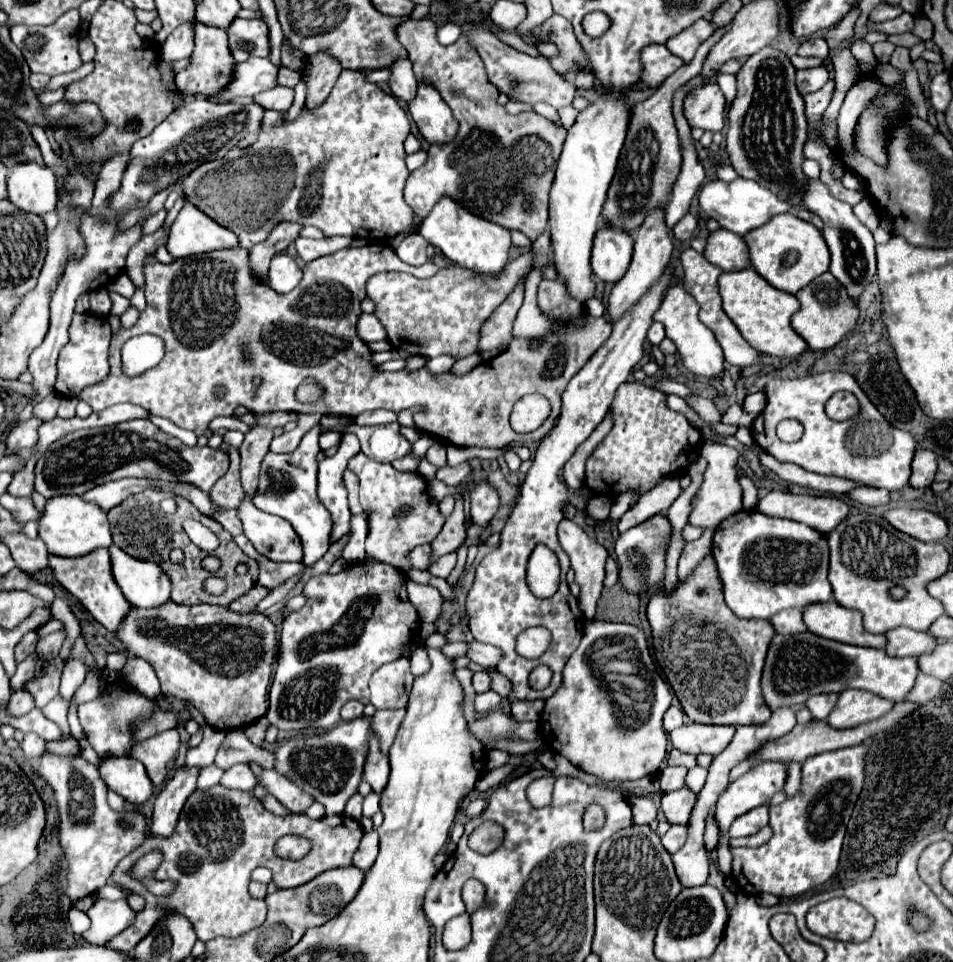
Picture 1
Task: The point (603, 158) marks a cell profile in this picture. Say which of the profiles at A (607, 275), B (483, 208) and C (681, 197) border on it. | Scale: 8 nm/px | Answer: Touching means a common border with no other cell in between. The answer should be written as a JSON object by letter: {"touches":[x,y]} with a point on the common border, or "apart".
{"A":{"touches":[591,251]},"B":{"touches":[553,179]},"C":"apart"}

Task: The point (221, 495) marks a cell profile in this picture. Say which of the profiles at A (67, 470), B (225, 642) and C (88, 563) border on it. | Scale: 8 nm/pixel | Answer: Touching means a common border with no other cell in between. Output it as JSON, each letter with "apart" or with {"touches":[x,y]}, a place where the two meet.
{"A":{"touches":[225,473]},"B":"apart","C":"apart"}

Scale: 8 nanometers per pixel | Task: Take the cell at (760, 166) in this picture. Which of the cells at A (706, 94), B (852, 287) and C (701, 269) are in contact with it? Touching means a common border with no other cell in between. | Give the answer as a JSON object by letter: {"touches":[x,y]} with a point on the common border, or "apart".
{"A":{"touches":[726,119]},"B":{"touches":[803,191]},"C":"apart"}

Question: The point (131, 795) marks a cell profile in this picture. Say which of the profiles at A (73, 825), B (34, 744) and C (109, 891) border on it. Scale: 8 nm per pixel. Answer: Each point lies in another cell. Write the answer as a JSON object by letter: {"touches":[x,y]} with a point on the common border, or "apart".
{"A":{"touches":[101,777]},"B":"apart","C":"apart"}

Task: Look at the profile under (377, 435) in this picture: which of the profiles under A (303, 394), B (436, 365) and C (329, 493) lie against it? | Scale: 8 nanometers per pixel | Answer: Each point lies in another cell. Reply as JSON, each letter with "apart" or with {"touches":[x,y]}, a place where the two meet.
{"A":"apart","B":"apart","C":{"touches":[356,436]}}

